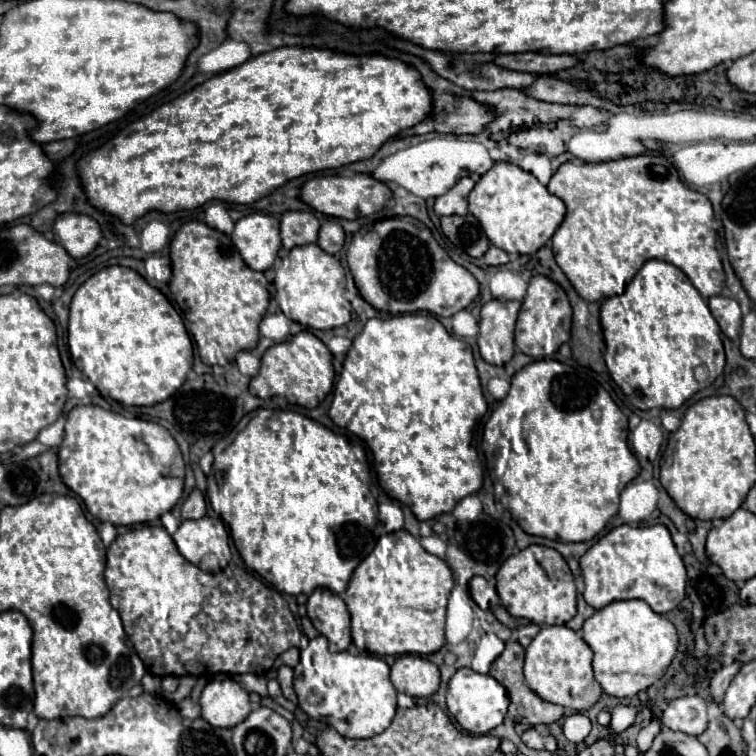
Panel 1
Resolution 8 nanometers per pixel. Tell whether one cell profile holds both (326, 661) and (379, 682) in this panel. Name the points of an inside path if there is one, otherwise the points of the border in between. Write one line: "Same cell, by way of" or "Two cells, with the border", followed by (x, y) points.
Same cell, by way of (340, 675)

